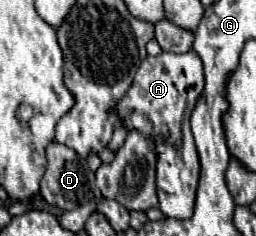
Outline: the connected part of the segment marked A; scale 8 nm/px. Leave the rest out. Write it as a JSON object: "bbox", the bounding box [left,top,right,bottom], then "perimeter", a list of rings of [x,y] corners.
{"bbox":[116,50,204,220],"perimeter":[[[192,50],[186,54],[172,54],[162,52],[160,56],[148,56],[130,90],[116,106],[116,114],[120,116],[122,124],[128,130],[140,130],[148,138],[156,138],[156,152],[158,152],[158,170],[156,170],[156,186],[158,186],[158,200],[160,210],[168,218],[186,220],[194,212],[194,196],[200,176],[200,162],[196,148],[188,148],[182,144],[182,118],[186,110],[188,94],[202,94],[204,74],[202,74],[202,60]]]}

